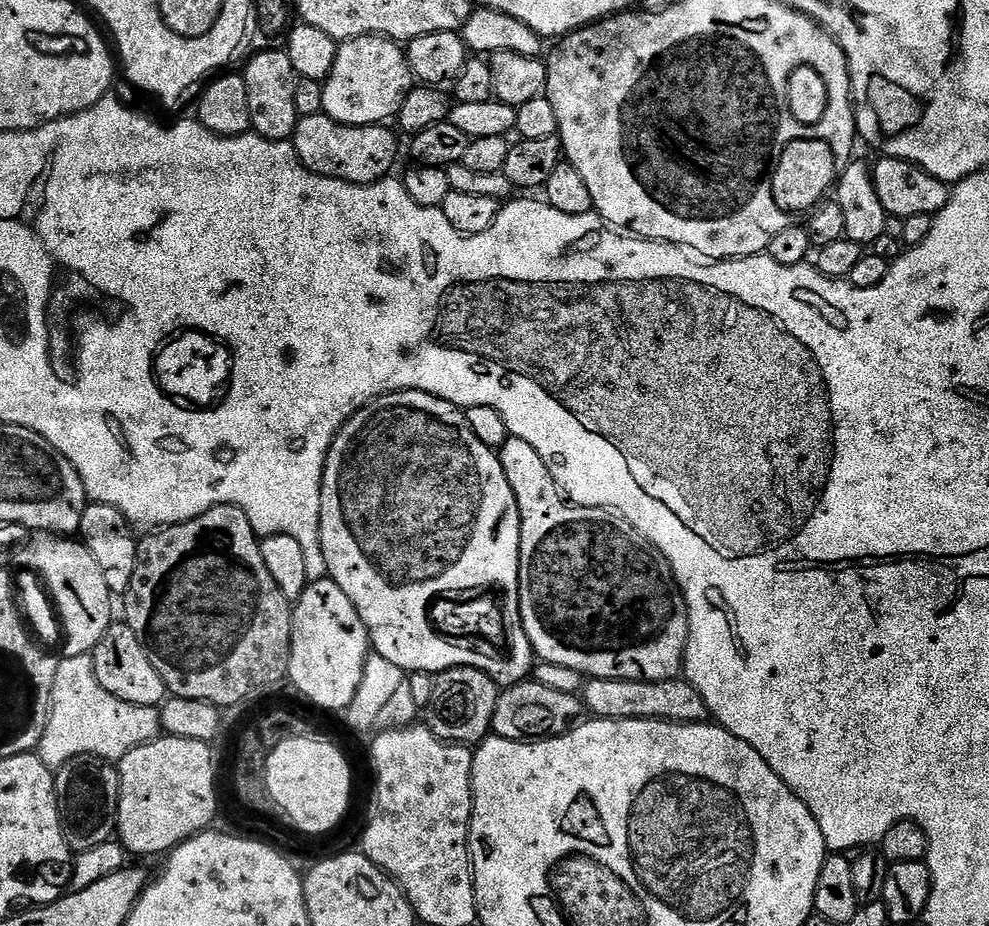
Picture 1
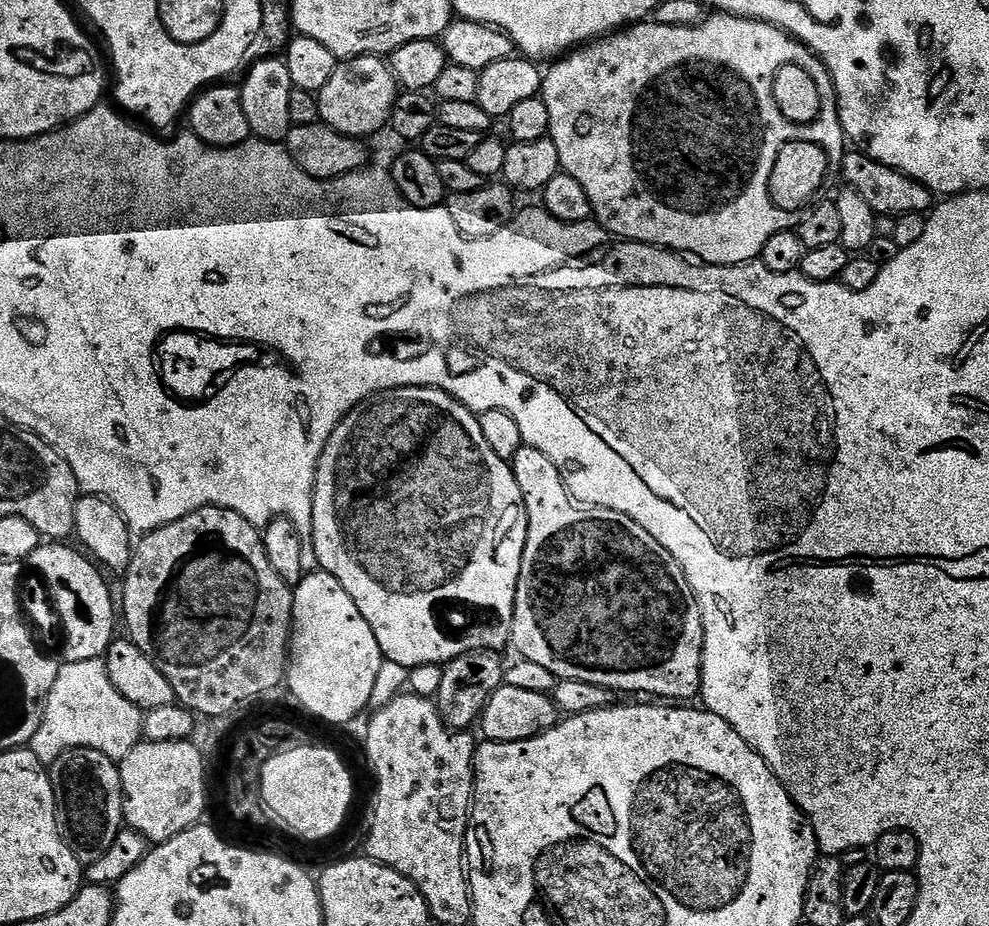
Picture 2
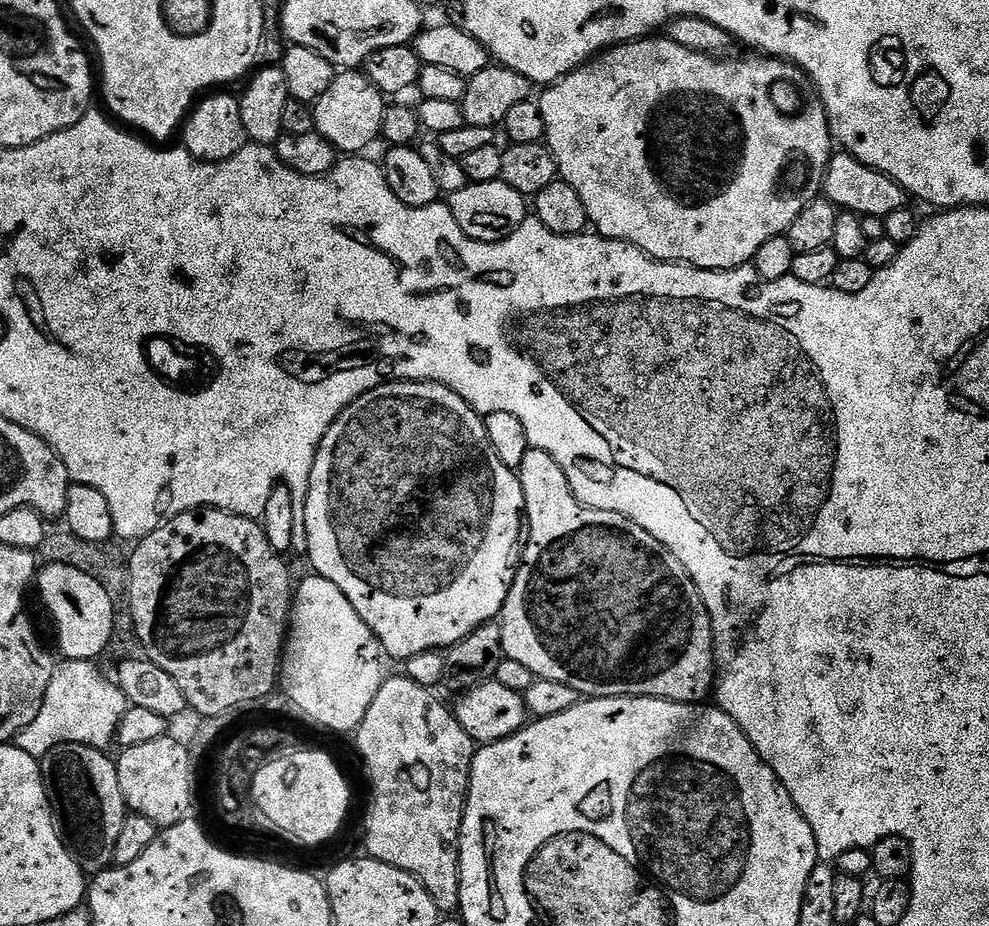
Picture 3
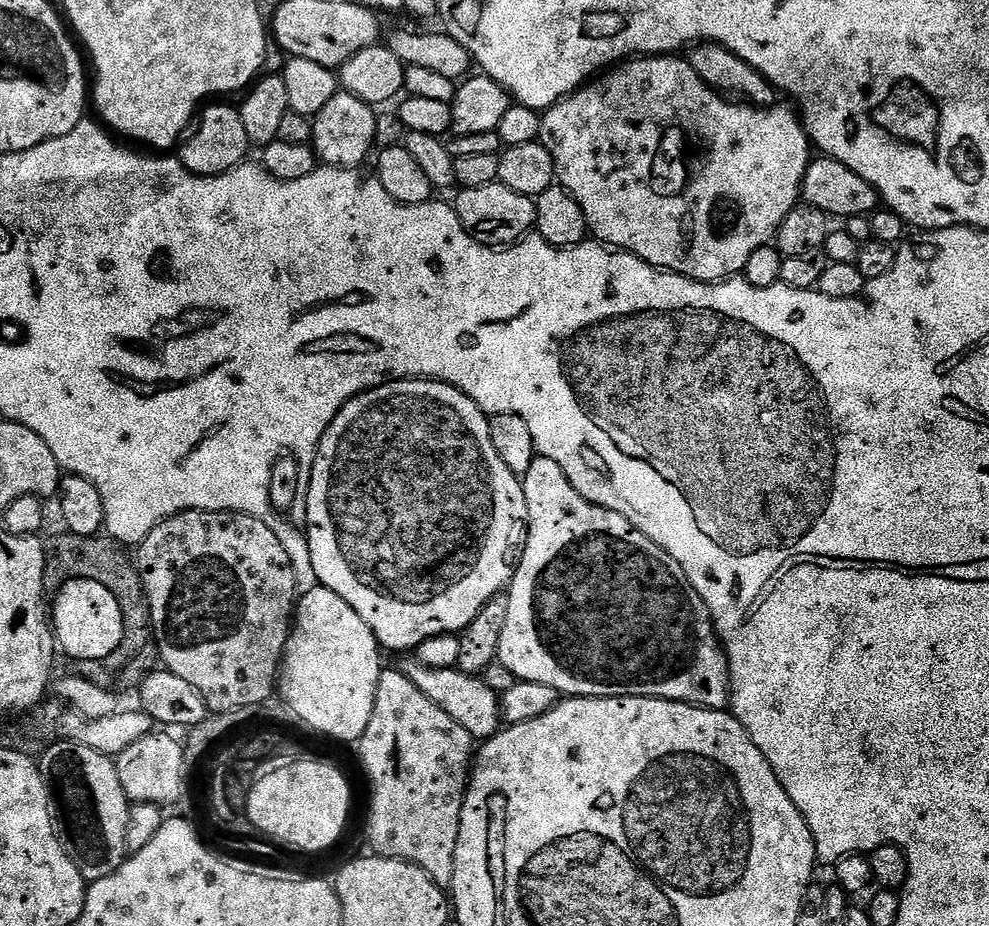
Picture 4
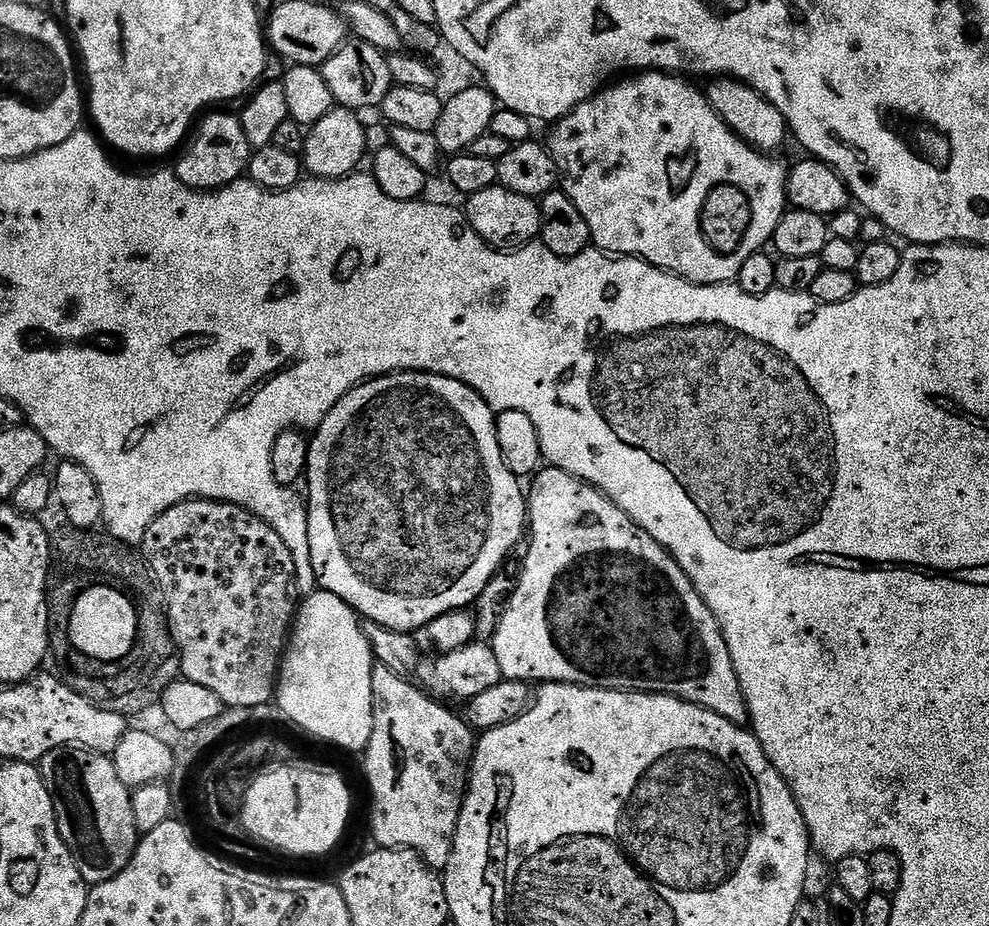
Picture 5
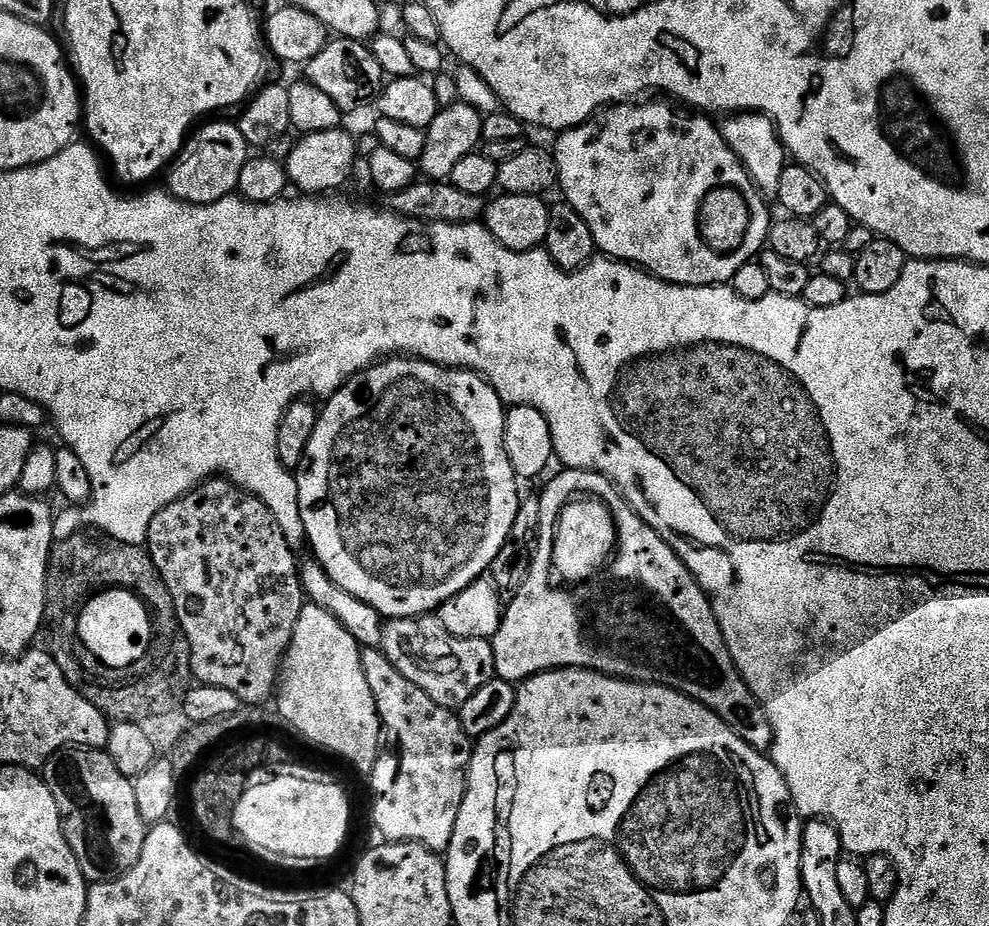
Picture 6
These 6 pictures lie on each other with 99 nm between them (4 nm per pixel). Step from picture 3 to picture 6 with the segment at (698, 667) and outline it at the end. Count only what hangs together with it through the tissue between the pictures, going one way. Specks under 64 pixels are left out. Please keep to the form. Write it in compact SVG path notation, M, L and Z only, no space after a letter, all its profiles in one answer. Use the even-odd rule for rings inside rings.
M577 468L560 470L560 473L549 482L544 488L544 493L538 496L540 501L540 531L534 540L534 555L532 563L523 577L522 583L515 589L512 601L507 601L506 607L502 612L502 619L496 635L491 637L492 649L494 650L494 662L496 663L496 676L502 680L513 682L523 682L530 676L537 676L539 672L550 672L558 668L585 668L587 672L600 672L604 676L617 676L619 680L633 680L635 684L661 684L663 688L672 688L675 692L680 692L683 696L689 696L691 700L697 700L702 706L706 706L715 716L722 718L746 746L754 750L767 753L772 746L772 727L768 721L768 716L764 713L764 707L756 701L756 696L750 690L750 686L740 676L736 668L736 663L732 661L730 650L724 641L724 635L720 629L720 623L716 621L716 615L712 609L712 601L708 599L700 588L700 583L690 574L690 570L674 554L674 550L655 532L648 523L646 523L639 514L635 512L624 501L624 496L616 489L615 484L611 484L607 478L597 472L583 472ZM583 496L596 496L596 512L600 516L612 516L608 528L587 528L586 525L580 524L577 528L560 528L560 523L564 520L564 511L571 506L575 500L580 500ZM592 552L601 552L601 556L592 556L588 564L594 571L608 572L612 580L564 580L564 572L572 576L579 566L579 556L588 556Z

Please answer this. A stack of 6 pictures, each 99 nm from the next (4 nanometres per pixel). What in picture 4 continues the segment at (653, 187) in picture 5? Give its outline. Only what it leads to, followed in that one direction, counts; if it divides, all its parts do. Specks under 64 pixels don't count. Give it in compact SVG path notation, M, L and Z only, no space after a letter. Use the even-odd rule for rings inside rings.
M669 54L669 55L667 55L667 56L642 56L642 57L639 57L639 58L629 58L629 59L627 59L627 60L625 60L625 61L623 61L623 62L620 62L620 63L617 63L617 64L616 64L616 65L615 65L615 67L613 67L613 68L612 68L612 69L611 69L611 70L608 70L608 71L605 71L605 72L604 72L604 73L603 73L603 75L601 75L601 76L600 76L600 77L599 77L599 79L597 79L597 80L596 80L596 81L595 81L595 82L589 82L589 83L587 83L587 84L585 84L585 85L583 85L583 86L581 86L581 87L579 87L579 88L577 88L577 89L576 89L576 91L575 91L575 92L573 92L573 93L572 93L572 95L570 95L570 96L566 96L566 97L564 97L564 99L562 99L562 100L559 100L559 101L558 101L558 103L557 103L557 104L556 104L556 105L554 105L554 107L552 107L552 108L549 108L549 109L547 109L547 111L545 111L545 112L544 112L544 113L543 113L543 116L542 116L542 119L541 119L541 122L540 122L540 138L539 138L539 143L541 143L541 144L544 144L544 145L545 145L545 146L546 146L546 150L550 150L550 158L554 158L554 166L555 166L555 167L556 167L556 179L557 179L557 181L558 181L558 184L559 184L559 187L561 187L561 188L564 188L564 189L565 189L565 190L567 190L567 191L568 191L568 193L569 193L569 194L571 194L571 195L572 195L572 196L573 196L573 198L574 198L574 199L575 199L575 200L576 200L576 201L577 201L577 202L578 202L578 206L582 206L582 214L586 214L586 222L587 222L587 223L588 223L588 230L589 230L589 233L591 233L591 235L592 235L592 236L593 236L593 237L595 237L595 239L596 239L596 240L597 240L597 241L599 241L599 243L601 243L601 244L603 244L603 245L605 245L605 246L611 246L611 247L612 247L612 248L613 248L613 249L616 249L616 250L623 250L623 251L626 251L626 252L633 252L633 253L634 253L634 255L635 255L635 256L637 256L637 257L638 257L638 258L642 258L642 259L643 259L643 260L645 260L645 261L646 261L646 262L647 262L647 264L649 264L649 265L650 265L650 266L654 266L654 267L655 267L655 268L662 268L662 269L664 269L664 271L665 271L665 272L677 272L677 274L679 274L679 275L680 275L680 276L685 276L685 277L686 277L686 278L690 278L690 279L691 279L691 280L702 280L702 281L705 281L705 282L723 282L723 281L725 281L725 280L727 280L727 279L729 279L729 278L736 278L736 277L739 277L739 276L740 276L740 275L741 275L741 273L743 273L743 270L744 270L744 267L745 267L745 266L746 266L746 262L750 262L750 254L754 254L754 250L758 250L758 249L759 249L759 248L766 248L766 247L769 247L769 245L771 245L771 244L772 244L772 243L773 243L773 241L775 241L775 238L776 238L776 231L777 231L777 230L778 230L778 226L782 226L782 222L783 222L783 221L784 221L784 219L785 219L785 218L786 218L786 214L790 214L790 210L794 210L794 209L795 209L795 208L796 208L796 206L797 206L797 204L799 204L799 203L801 203L801 200L802 200L802 189L803 189L803 187L804 187L804 179L805 179L805 178L806 178L806 170L807 170L807 169L808 169L808 168L809 168L809 167L810 167L810 165L811 165L811 164L812 164L812 161L813 161L813 159L814 159L814 145L813 145L813 143L812 143L812 141L811 141L811 140L809 140L809 139L808 139L808 131L806 131L806 130L805 130L805 128L804 128L804 121L803 121L803 119L801 119L801 117L800 117L800 116L799 116L799 115L797 115L797 113L796 113L796 112L795 112L795 111L793 111L793 112L794 112L794 113L792 113L792 112L791 112L791 110L790 110L790 109L788 109L788 108L768 108L768 107L769 107L769 106L757 106L757 105L756 105L756 104L755 104L755 103L752 103L752 102L737 102L737 101L736 101L736 100L735 100L735 99L732 99L732 98L729 98L729 97L728 97L728 96L727 96L727 95L723 95L723 94L721 94L721 93L720 93L720 92L718 92L718 91L716 91L716 90L715 90L715 89L713 89L713 88L712 88L712 87L711 87L711 86L709 86L709 85L708 85L708 84L704 84L704 83L703 83L703 81L701 81L701 80L700 80L700 78L699 78L699 76L698 76L698 74L696 74L696 73L695 73L695 72L694 72L694 67L693 67L693 66L692 66L692 65L690 65L690 64L688 64L688 61L687 61L687 59L684 59L684 58L681 58L681 57L680 57L680 56L679 56L679 55L676 55L676 54ZM716 196L724 196L724 198L738 198L738 200L740 200L740 202L742 202L742 206L746 206L746 208L748 208L748 210L744 210L744 220L746 220L746 222L748 222L748 226L746 226L746 230L744 230L744 232L742 232L742 238L744 238L744 234L746 234L746 240L750 240L750 242L742 242L742 246L744 246L744 252L748 252L748 253L750 253L750 254L736 254L736 250L734 250L734 248L730 248L730 246L726 246L726 242L728 242L728 240L730 240L730 238L718 238L718 250L710 250L710 246L712 246L712 248L714 248L714 242L712 242L712 234L710 234L710 204L706 204L706 202L722 202L722 200L714 200L714 198L716 198Z

